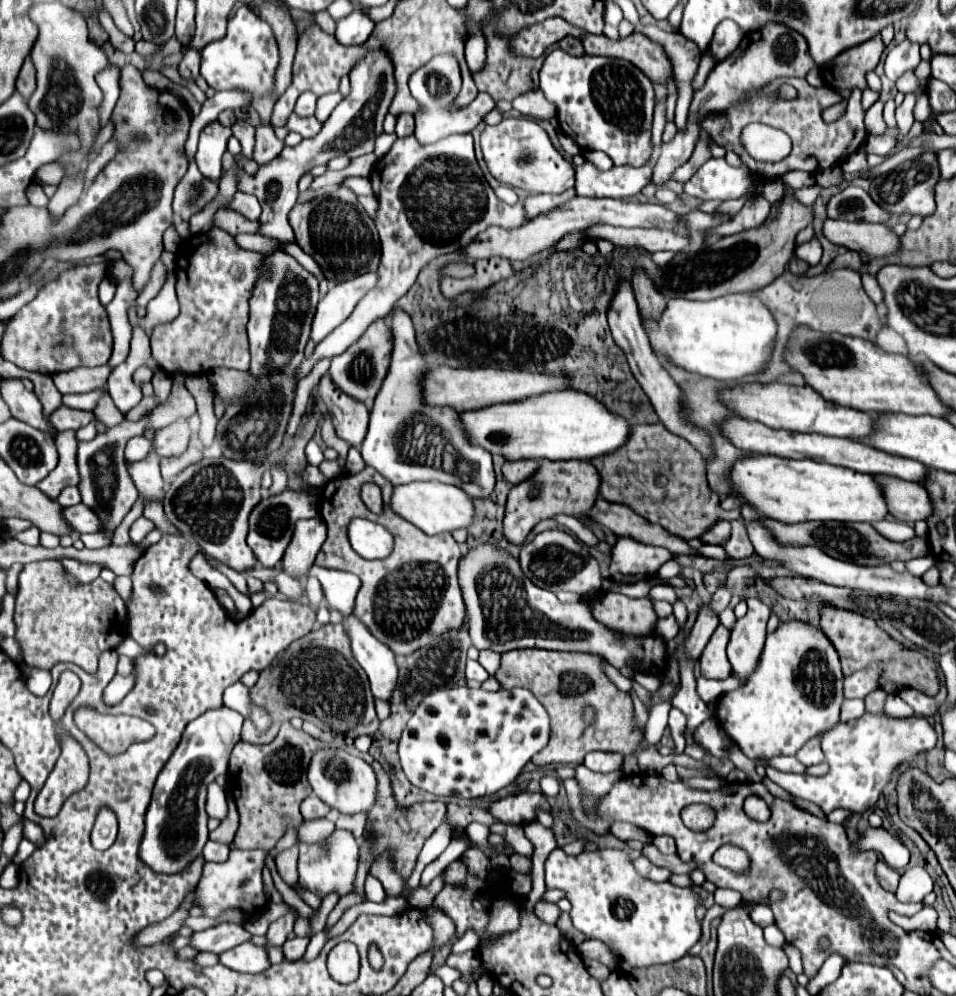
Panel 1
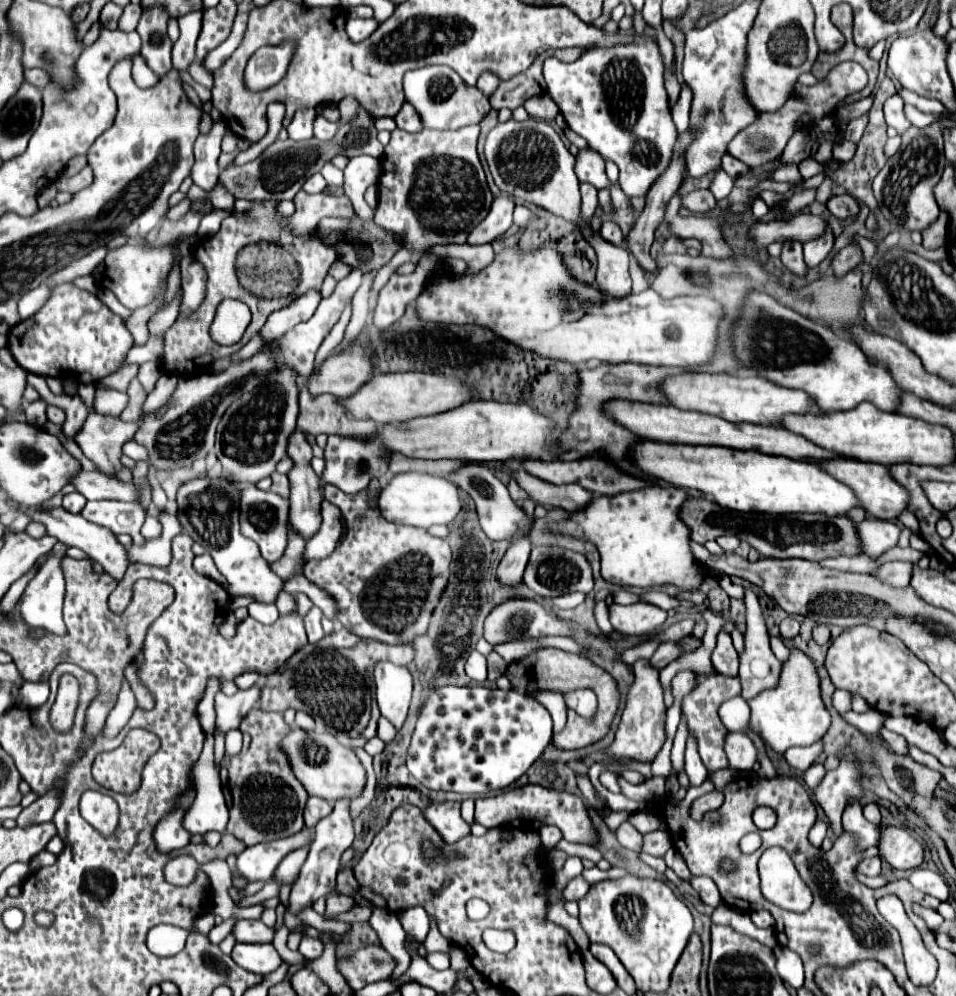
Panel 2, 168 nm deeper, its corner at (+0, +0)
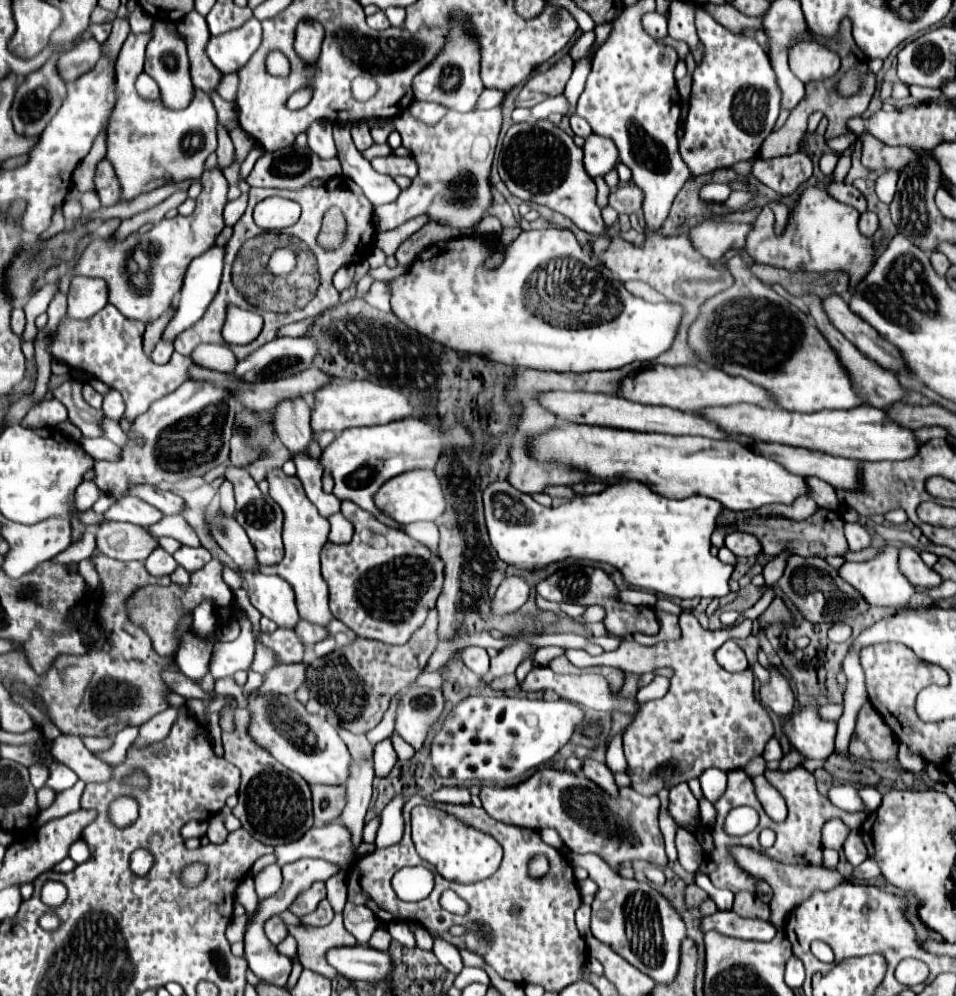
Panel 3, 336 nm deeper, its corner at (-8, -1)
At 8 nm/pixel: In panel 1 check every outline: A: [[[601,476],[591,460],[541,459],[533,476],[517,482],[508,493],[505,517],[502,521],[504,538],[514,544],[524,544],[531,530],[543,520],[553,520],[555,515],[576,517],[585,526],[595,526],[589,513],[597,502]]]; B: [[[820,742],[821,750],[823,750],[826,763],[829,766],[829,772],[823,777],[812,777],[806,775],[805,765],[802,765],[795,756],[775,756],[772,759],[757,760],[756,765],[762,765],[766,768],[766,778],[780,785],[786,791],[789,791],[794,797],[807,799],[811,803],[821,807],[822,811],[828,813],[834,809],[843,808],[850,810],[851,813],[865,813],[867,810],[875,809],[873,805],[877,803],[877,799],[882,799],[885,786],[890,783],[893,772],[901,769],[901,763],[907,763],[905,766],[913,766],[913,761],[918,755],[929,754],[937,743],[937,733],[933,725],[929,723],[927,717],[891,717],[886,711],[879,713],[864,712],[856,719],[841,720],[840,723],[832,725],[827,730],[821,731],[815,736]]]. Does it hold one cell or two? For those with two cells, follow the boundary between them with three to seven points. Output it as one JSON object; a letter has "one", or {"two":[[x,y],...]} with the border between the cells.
{"A":"one","B":{"two":[[766,768],[769,765],[777,770],[805,774]]}}

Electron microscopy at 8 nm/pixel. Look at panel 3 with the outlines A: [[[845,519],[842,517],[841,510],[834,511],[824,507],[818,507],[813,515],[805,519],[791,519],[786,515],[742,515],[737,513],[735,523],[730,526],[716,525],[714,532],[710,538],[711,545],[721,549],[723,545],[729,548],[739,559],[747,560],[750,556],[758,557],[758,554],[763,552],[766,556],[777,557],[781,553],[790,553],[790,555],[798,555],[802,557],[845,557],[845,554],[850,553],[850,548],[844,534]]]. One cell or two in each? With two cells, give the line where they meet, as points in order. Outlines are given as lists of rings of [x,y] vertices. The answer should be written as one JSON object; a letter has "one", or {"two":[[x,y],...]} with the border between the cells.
{"A":{"two":[[724,544],[723,539],[732,531],[746,532],[755,538],[760,544],[762,551]]}}

